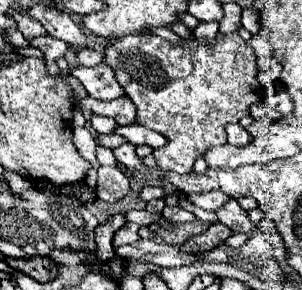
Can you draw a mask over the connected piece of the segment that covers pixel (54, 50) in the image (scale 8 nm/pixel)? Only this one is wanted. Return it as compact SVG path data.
M36 36L36 40L32 40L30 46L38 48L44 54L48 70L52 74L56 74L56 60L65 56L68 44L62 42L62 40L56 40L54 36Z

